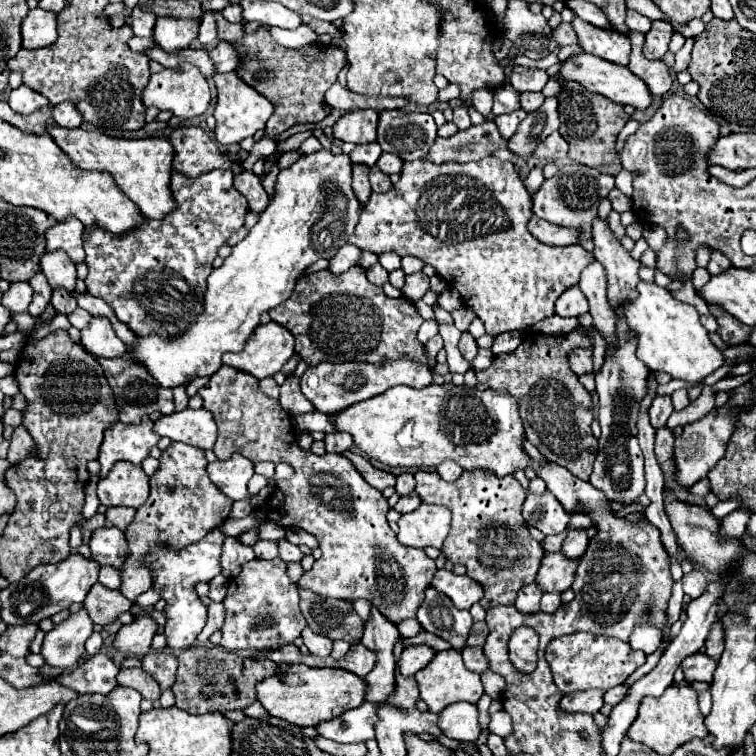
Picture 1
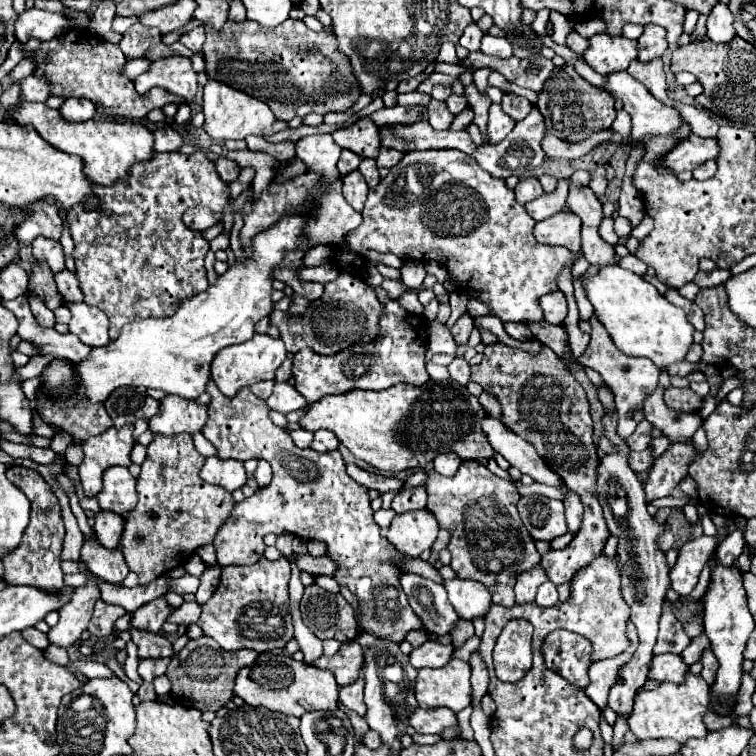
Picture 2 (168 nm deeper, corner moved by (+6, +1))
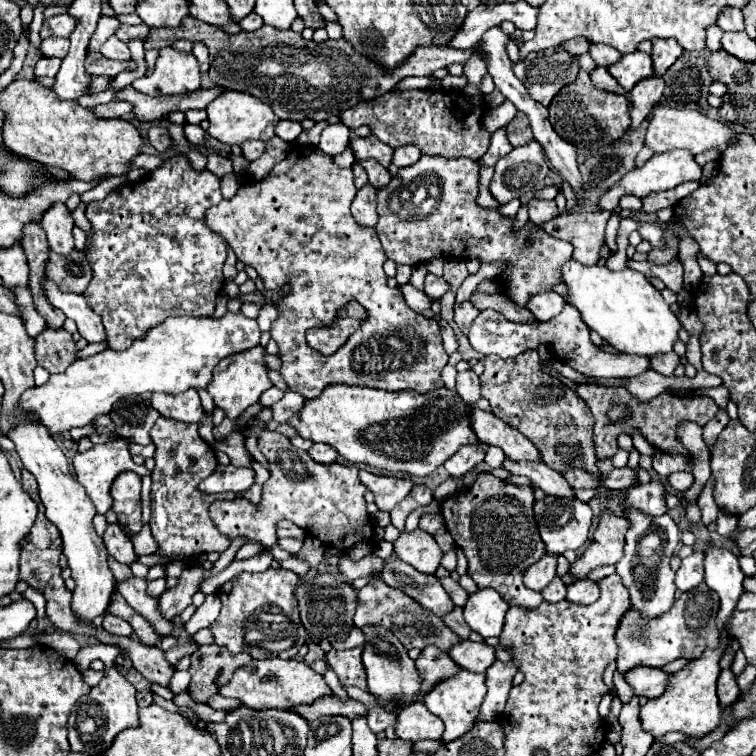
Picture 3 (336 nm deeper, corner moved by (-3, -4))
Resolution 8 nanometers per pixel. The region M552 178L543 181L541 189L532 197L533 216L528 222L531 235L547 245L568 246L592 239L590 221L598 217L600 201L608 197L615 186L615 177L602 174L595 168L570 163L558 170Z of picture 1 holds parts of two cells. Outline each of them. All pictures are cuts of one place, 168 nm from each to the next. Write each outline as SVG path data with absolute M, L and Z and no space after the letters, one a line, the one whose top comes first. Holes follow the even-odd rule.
M574 162L558 171L555 176L543 181L541 189L532 197L533 215L560 226L577 229L581 241L592 239L590 221L598 217L600 201L608 197L615 186L615 177Z
M534 215L528 222L528 229L533 237L547 245L568 246L578 244L580 240L580 232L577 229L560 226Z

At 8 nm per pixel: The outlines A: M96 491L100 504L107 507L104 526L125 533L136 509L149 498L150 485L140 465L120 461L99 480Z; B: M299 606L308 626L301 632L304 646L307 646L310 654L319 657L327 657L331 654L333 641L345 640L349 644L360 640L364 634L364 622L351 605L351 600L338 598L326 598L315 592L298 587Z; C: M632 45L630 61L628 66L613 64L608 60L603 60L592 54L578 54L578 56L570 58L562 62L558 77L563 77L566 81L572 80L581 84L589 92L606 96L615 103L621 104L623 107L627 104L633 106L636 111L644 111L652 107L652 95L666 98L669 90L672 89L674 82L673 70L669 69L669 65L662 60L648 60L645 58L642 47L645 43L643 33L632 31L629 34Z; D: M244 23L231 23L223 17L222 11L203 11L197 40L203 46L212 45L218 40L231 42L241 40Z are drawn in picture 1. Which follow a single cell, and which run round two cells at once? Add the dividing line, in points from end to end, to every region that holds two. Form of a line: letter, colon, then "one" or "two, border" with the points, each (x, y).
A: two, border (107, 508), (125, 505), (135, 509)
B: two, border (308, 624), (314, 631), (326, 635), (332, 641)
C: two, border (628, 66), (646, 85), (651, 95)
D: two, border (214, 11), (213, 19), (216, 23), (218, 39)

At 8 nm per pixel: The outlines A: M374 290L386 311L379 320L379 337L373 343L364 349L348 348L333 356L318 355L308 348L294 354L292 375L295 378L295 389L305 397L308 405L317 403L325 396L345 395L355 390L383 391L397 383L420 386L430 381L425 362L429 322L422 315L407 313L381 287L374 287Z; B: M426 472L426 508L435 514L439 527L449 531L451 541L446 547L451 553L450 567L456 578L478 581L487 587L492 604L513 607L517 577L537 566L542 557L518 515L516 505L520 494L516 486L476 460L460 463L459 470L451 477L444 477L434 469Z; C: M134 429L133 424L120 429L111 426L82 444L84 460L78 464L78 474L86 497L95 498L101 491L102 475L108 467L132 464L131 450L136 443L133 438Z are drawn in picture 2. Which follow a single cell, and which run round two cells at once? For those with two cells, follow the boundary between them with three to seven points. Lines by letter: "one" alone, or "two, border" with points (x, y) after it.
A: one
B: one
C: one

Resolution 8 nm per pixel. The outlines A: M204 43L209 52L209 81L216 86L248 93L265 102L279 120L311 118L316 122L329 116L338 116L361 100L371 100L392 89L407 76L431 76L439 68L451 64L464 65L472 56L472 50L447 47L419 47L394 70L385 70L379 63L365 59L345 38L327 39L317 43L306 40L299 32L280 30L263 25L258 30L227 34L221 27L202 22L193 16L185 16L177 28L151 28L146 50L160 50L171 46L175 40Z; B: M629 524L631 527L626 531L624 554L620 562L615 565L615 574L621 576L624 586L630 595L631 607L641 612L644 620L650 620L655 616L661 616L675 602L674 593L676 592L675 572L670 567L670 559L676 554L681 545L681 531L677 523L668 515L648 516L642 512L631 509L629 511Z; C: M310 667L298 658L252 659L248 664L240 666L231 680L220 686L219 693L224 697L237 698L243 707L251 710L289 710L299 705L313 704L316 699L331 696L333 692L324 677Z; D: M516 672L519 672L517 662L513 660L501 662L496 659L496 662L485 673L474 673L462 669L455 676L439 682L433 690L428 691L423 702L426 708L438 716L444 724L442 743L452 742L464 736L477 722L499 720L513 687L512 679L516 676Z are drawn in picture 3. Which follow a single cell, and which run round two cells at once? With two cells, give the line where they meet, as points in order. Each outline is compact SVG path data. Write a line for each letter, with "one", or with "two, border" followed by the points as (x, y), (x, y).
A: one
B: one
C: one
D: two, border (485, 673), (486, 693), (476, 718), (477, 721)

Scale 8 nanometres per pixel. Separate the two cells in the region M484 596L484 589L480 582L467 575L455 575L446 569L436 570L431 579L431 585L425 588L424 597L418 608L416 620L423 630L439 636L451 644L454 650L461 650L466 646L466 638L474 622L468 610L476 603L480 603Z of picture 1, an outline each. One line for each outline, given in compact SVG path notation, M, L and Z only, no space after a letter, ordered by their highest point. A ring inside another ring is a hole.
M446 569L436 570L431 579L431 586L447 595L459 610L470 610L476 603L480 603L484 596L484 589L480 582L467 575L455 575Z
M430 585L424 590L416 620L423 630L439 636L454 650L460 651L466 646L466 638L474 622L471 616L468 610L459 610L447 595Z

